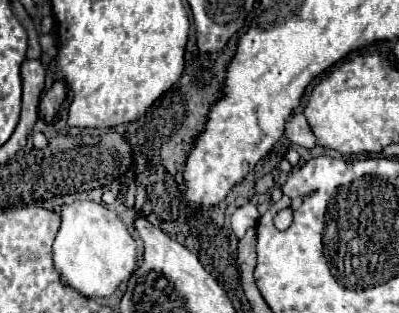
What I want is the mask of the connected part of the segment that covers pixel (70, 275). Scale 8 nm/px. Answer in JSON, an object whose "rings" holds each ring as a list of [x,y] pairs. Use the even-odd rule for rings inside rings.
{"rings":[[[75,201],[61,211],[61,227],[53,243],[53,261],[65,285],[85,297],[109,297],[135,271],[137,243],[113,209],[95,201]]]}

